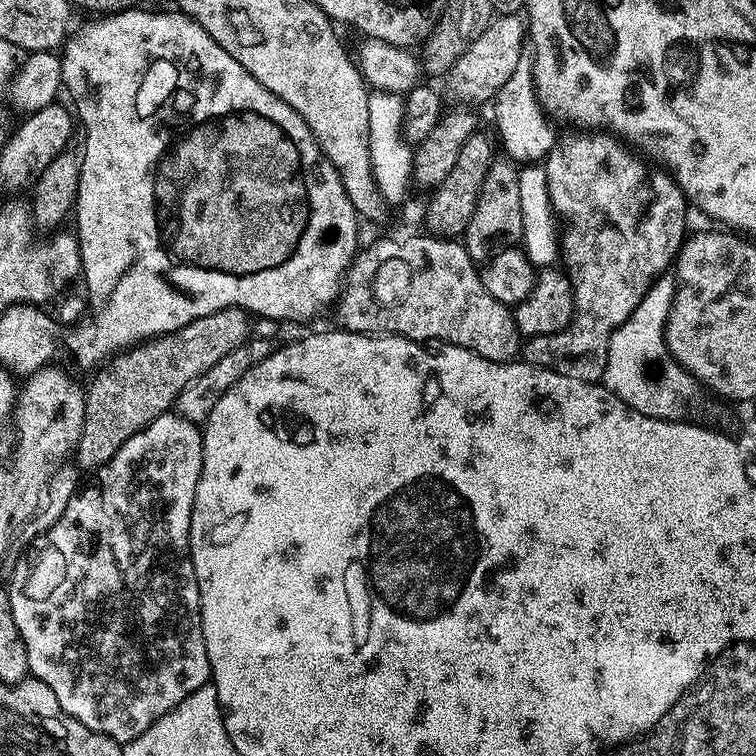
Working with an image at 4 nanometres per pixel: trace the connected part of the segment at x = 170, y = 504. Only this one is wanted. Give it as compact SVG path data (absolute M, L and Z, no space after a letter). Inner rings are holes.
M169 410L163 416L154 418L150 426L146 426L134 438L130 438L100 468L95 469L92 481L77 491L69 500L62 516L54 522L46 535L39 541L40 549L23 576L23 571L13 573L6 591L14 610L14 620L18 622L18 634L22 634L22 642L26 642L26 658L29 673L35 679L46 682L50 690L54 690L54 698L58 698L58 706L66 710L78 722L82 722L90 730L101 732L111 738L127 742L138 734L142 734L162 714L166 714L178 702L185 700L190 694L200 691L200 687L209 683L212 667L206 654L206 642L202 638L202 618L200 617L200 595L198 582L194 574L190 555L190 518L194 506L194 494L198 486L198 478L202 474L202 450L204 438L201 429L191 424L185 416Z

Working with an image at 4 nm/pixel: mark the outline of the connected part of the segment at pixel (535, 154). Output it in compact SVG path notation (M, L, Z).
M526 50L520 56L518 66L502 90L494 97L496 104L496 130L504 142L503 152L510 160L520 166L532 166L543 161L548 152L557 143L558 136L552 133L553 121L549 119L540 106L540 99L536 96L536 87L532 81L532 53Z

